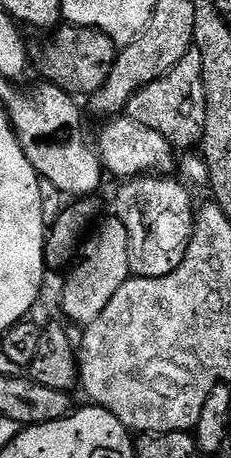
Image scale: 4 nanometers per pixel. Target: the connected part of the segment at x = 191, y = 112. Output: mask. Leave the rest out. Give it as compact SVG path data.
M196 50L183 54L181 61L167 74L163 74L163 78L143 86L143 90L139 90L139 94L135 94L135 98L131 98L127 114L132 120L139 122L139 126L147 126L151 130L155 130L155 134L163 134L163 138L167 138L167 142L173 145L174 149L196 149L193 147L196 144L198 147L205 139L205 123L207 122L207 102L205 101L203 58L201 55Z

